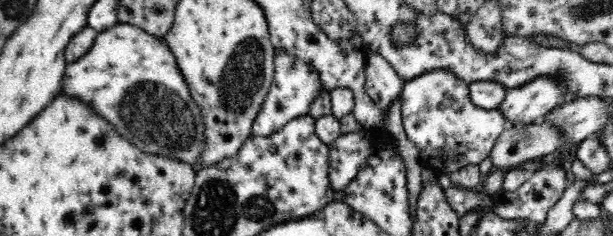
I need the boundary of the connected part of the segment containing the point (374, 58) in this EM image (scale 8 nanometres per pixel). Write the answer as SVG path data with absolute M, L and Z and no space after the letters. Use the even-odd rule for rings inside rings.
M368 52L365 91L378 108L383 123L390 107L399 99L404 81L384 57Z

